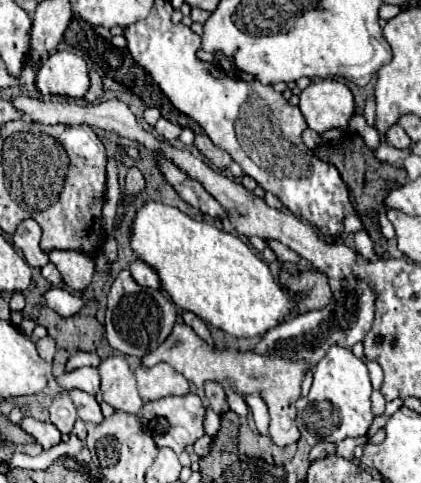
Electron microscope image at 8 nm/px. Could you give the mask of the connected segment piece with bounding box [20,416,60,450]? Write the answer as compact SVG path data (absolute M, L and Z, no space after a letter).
M24 418L22 422L20 422L20 426L44 448L44 450L48 450L48 448L52 448L52 446L56 446L58 442L60 442L60 432L58 432L58 428L54 426L54 424L50 424L50 422L38 422L38 420L34 420L34 418Z

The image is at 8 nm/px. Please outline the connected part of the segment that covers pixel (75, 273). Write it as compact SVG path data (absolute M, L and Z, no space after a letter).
M52 250L50 262L58 268L64 284L70 290L84 290L92 282L94 258L78 250Z

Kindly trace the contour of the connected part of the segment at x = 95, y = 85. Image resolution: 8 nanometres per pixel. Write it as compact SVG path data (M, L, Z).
M92 70L90 72L90 82L92 82L92 86L90 86L88 94L84 96L84 100L88 100L92 104L92 102L98 102L102 98L102 78Z

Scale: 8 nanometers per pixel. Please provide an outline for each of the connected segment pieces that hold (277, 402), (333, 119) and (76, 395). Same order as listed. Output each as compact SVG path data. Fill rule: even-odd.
M176 322L172 334L148 356L142 358L144 366L154 366L158 362L168 362L176 372L180 372L196 388L204 388L204 382L218 382L226 390L234 390L242 396L260 396L270 412L270 438L278 446L288 446L298 442L300 432L296 428L296 400L300 398L300 384L312 364L306 360L280 360L272 356L260 356L254 350L238 352L234 348L208 346L190 326Z
M318 78L300 92L300 110L308 128L318 134L332 128L346 132L354 114L354 96L344 82Z
M70 390L68 392L70 400L74 402L76 410L78 410L78 416L84 420L84 422L90 422L90 424L100 424L104 420L102 412L100 412L100 406L96 402L96 398L88 392L82 392L82 390Z

